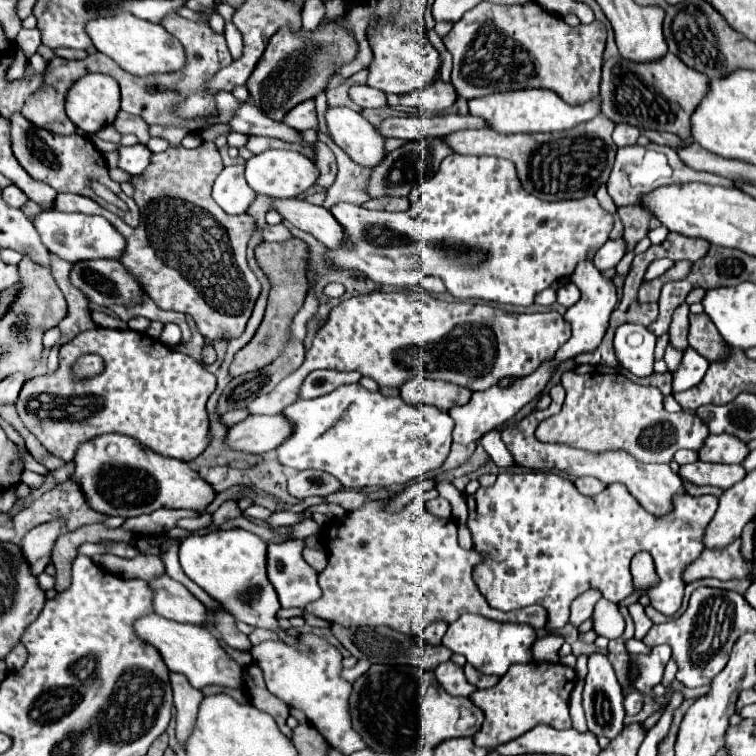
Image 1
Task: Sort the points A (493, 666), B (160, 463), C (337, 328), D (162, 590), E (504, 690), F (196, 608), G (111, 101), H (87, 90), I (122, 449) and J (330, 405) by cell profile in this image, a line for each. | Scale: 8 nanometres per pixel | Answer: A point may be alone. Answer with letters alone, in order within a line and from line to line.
A
B I
C
D F
E
G H
J

